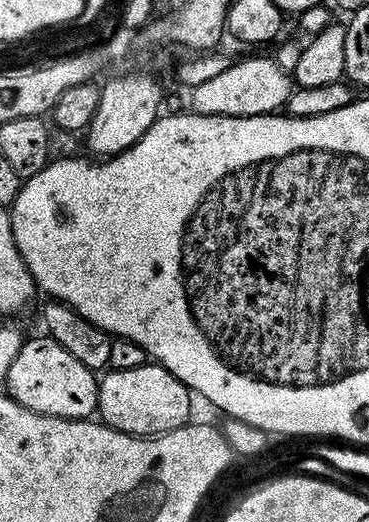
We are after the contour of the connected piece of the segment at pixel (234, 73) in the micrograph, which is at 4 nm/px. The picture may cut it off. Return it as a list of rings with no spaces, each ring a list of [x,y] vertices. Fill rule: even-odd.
[[[272,58],[245,59],[242,63],[233,61],[219,73],[219,77],[211,77],[211,81],[203,81],[203,85],[192,88],[192,110],[198,115],[268,115],[288,104],[290,90],[290,76],[281,71]]]

